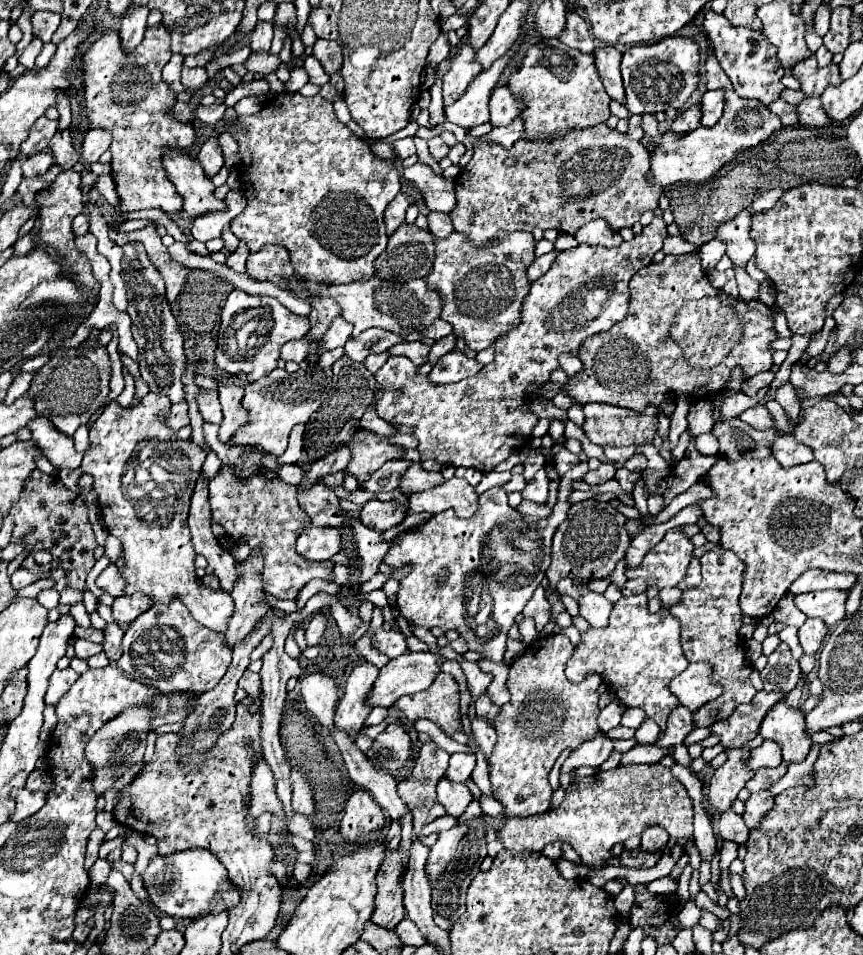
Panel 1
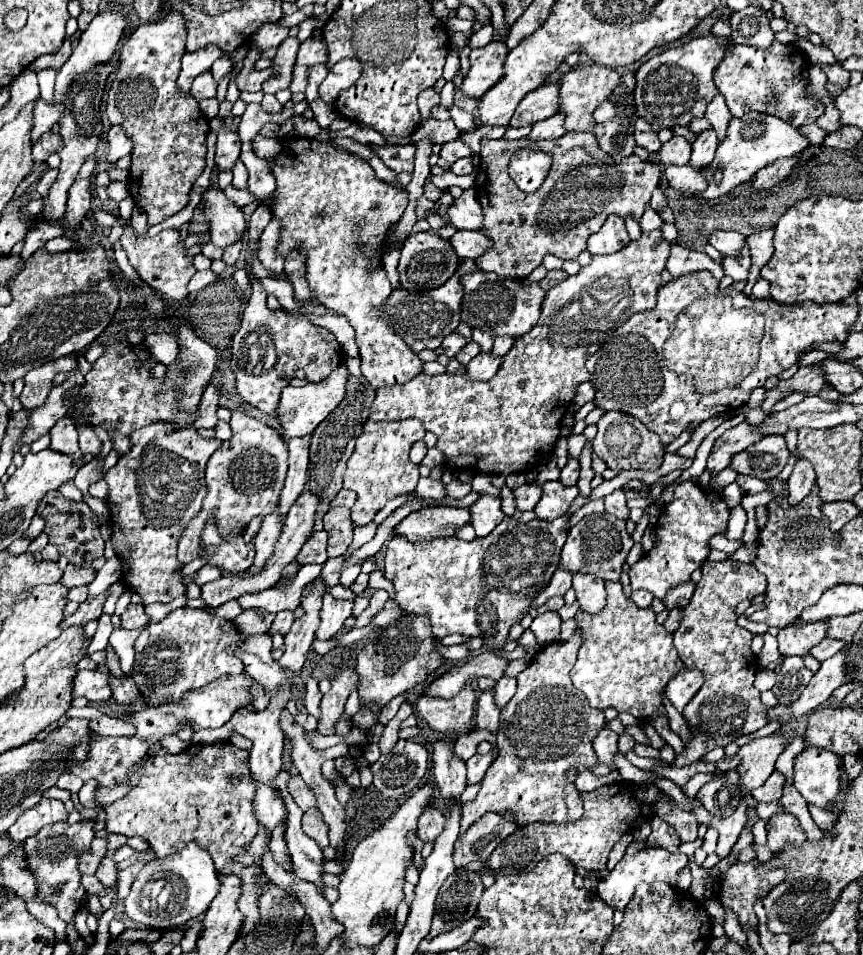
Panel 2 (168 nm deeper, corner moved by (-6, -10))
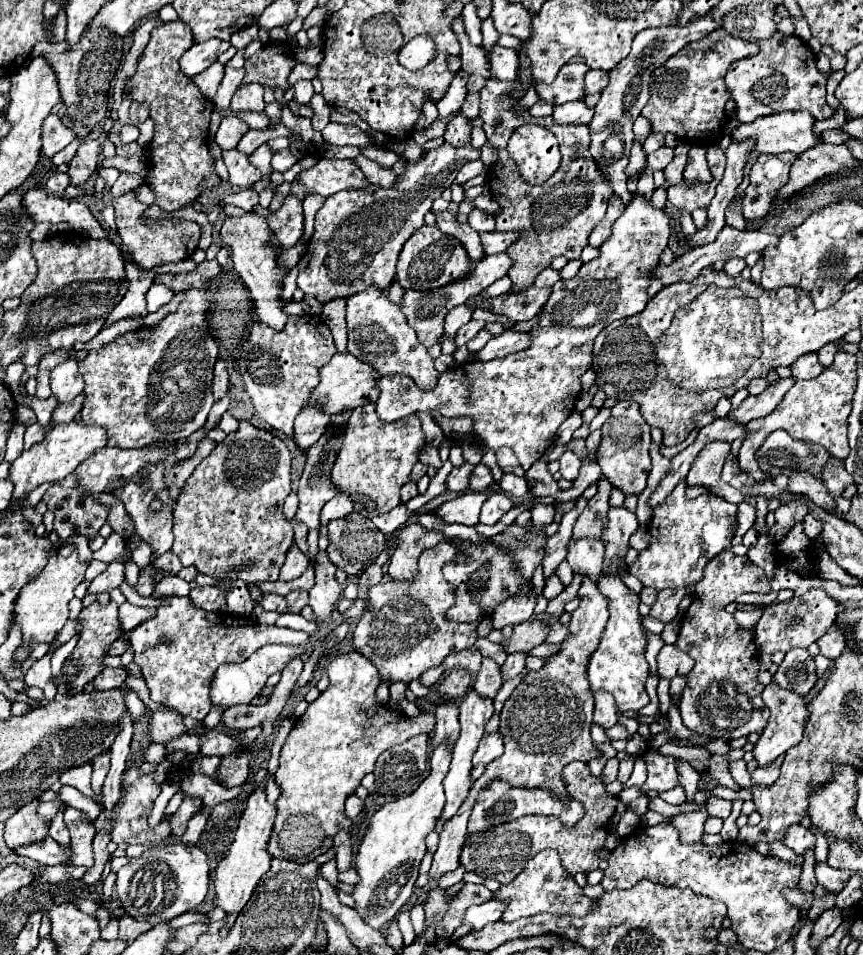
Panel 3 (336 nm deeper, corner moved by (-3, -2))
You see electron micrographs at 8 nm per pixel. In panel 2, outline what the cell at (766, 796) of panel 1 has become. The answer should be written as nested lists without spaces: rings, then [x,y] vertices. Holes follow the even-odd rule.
[[[777,814],[769,820],[769,832],[767,832],[767,846],[773,852],[783,850],[785,844],[803,844],[807,840],[803,828],[799,826],[799,820],[793,814]]]

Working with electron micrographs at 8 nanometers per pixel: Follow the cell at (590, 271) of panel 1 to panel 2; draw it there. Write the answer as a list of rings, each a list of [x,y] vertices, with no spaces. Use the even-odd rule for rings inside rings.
[[[653,230],[653,232],[649,232],[649,234],[641,234],[639,240],[629,242],[629,244],[627,244],[623,250],[619,250],[617,254],[593,256],[591,264],[585,266],[585,268],[581,268],[579,274],[569,276],[567,280],[563,280],[563,282],[557,284],[555,288],[547,290],[547,296],[545,296],[545,302],[543,302],[543,310],[541,310],[539,322],[535,324],[535,328],[531,328],[527,334],[523,334],[523,336],[519,336],[519,338],[515,340],[513,348],[503,356],[503,364],[501,364],[499,372],[497,372],[491,380],[487,380],[487,382],[473,382],[473,380],[467,380],[465,374],[455,374],[455,376],[447,373],[439,374],[439,376],[419,374],[419,376],[415,376],[413,380],[409,380],[409,382],[405,382],[405,384],[395,384],[395,386],[389,386],[389,388],[379,388],[379,390],[377,390],[377,396],[375,396],[375,402],[373,402],[373,406],[371,406],[369,418],[371,418],[371,420],[403,420],[403,418],[421,420],[423,426],[425,426],[425,430],[429,430],[429,432],[433,432],[433,434],[437,436],[437,448],[447,456],[445,462],[447,462],[449,468],[453,468],[453,470],[465,470],[465,468],[469,470],[469,468],[473,468],[475,472],[483,472],[483,474],[503,474],[503,476],[509,476],[509,474],[513,474],[513,472],[527,472],[531,466],[541,464],[541,462],[547,462],[547,460],[551,458],[551,452],[555,450],[555,442],[557,442],[557,438],[559,438],[561,420],[563,420],[563,416],[565,416],[565,410],[569,408],[569,404],[571,404],[573,398],[575,398],[577,386],[579,386],[581,382],[587,382],[587,380],[591,378],[591,374],[589,374],[587,368],[585,368],[587,358],[593,356],[593,354],[599,350],[599,346],[601,346],[603,342],[607,342],[607,340],[613,336],[613,332],[615,332],[619,326],[623,326],[633,314],[637,314],[637,312],[647,312],[647,310],[655,308],[657,290],[661,288],[661,272],[665,270],[665,264],[667,264],[667,258],[669,258],[669,248],[671,248],[671,244],[663,238],[661,230]]]

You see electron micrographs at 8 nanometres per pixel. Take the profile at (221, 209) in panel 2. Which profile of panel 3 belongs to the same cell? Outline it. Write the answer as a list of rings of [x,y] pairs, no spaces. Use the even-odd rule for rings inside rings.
[[[246,212],[244,216],[226,218],[220,228],[220,238],[222,238],[222,244],[230,246],[230,250],[232,250],[234,270],[250,290],[258,318],[262,322],[266,322],[270,328],[276,328],[276,330],[284,328],[286,318],[288,318],[282,312],[282,302],[280,302],[282,300],[280,276],[284,276],[284,270],[278,268],[278,264],[276,264],[278,252],[268,252],[268,248],[264,248],[264,240],[272,240],[272,236],[268,236],[266,220],[254,212]]]

